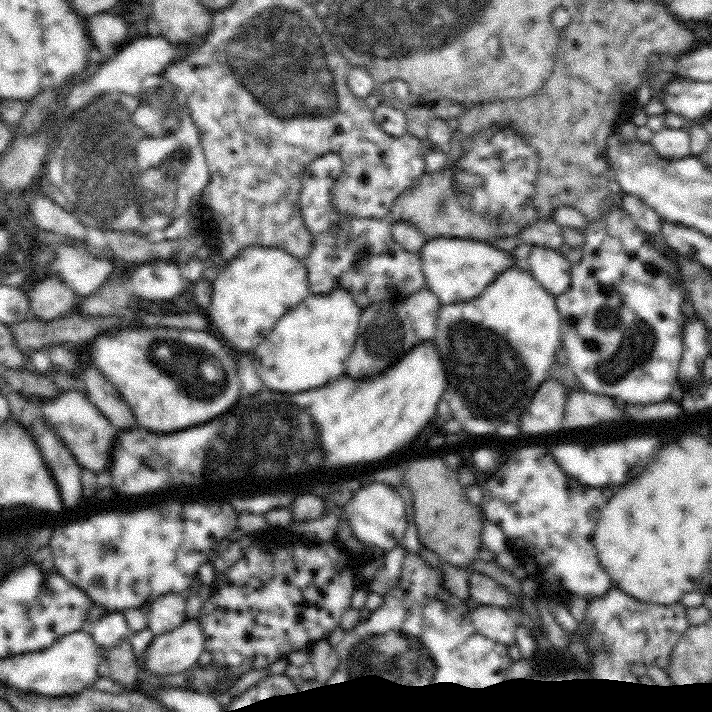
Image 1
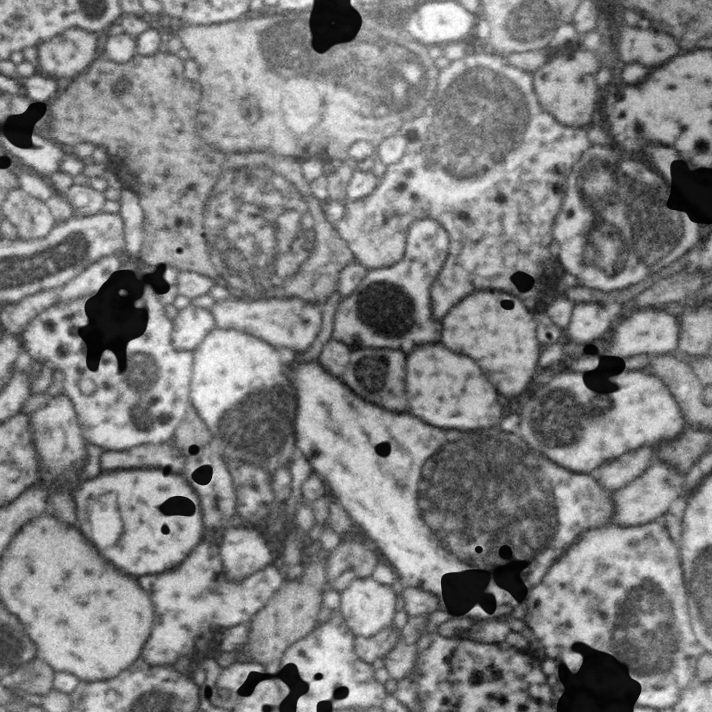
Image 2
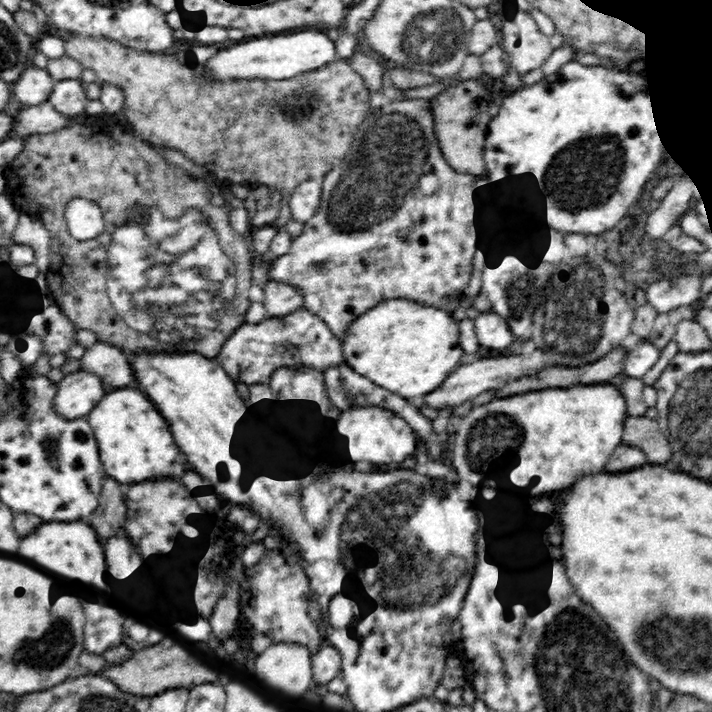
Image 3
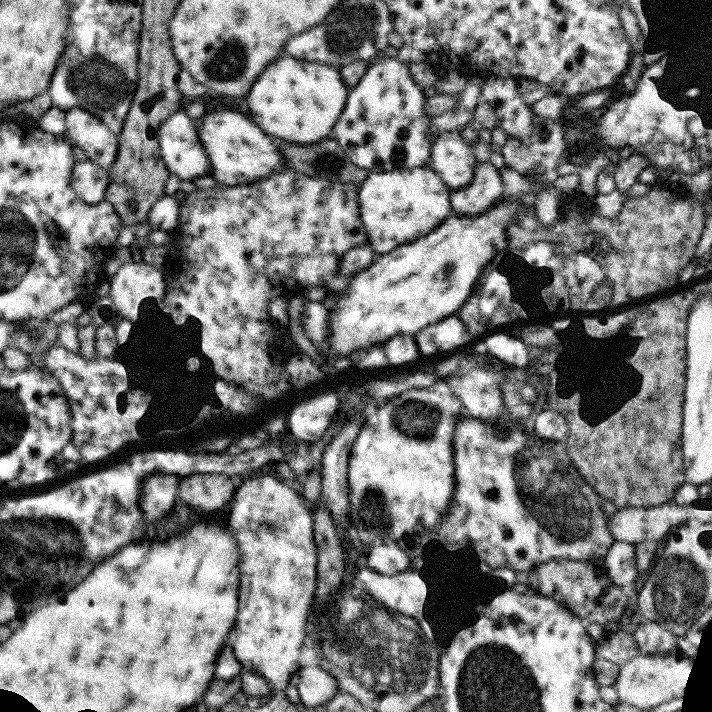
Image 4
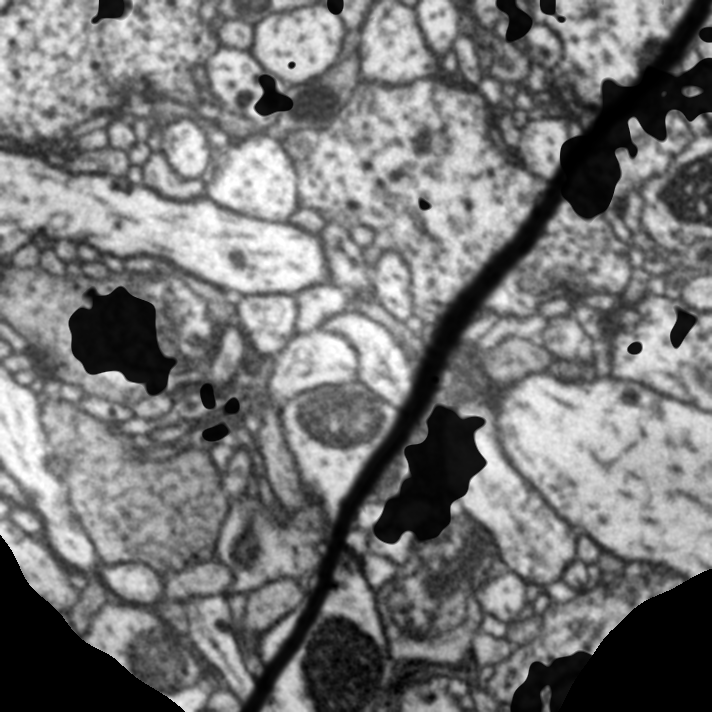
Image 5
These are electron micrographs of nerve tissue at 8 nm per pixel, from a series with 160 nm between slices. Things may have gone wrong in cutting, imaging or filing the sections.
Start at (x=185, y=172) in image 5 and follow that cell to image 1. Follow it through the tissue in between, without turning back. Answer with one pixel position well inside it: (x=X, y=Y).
(x=551, y=269)

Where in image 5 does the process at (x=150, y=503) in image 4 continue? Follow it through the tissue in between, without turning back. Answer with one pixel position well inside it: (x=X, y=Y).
(x=566, y=337)

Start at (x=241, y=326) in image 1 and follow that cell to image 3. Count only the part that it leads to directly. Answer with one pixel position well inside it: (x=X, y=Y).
(x=411, y=349)

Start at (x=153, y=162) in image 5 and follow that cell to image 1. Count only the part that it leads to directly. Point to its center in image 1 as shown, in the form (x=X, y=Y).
(x=456, y=269)

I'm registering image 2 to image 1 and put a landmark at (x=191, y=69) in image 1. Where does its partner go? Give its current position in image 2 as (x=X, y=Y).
(x=561, y=129)

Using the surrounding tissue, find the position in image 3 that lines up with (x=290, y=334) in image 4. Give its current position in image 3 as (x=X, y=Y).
(x=269, y=516)

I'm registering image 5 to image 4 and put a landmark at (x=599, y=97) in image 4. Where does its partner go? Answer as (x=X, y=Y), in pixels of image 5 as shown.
(x=25, y=159)

